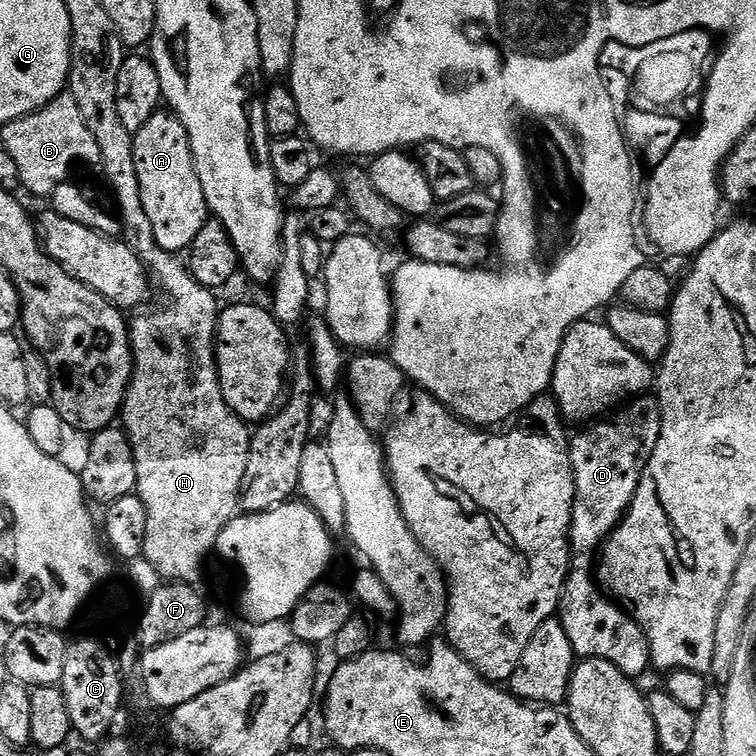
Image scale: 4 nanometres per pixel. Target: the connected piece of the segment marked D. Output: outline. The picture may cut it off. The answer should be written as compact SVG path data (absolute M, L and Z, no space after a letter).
M641 394L629 399L626 407L628 409L617 416L609 415L599 422L581 427L584 429L571 437L568 453L572 472L576 476L576 491L580 493L580 504L624 504L624 500L632 500L638 490L640 476L654 454L654 446L660 437L660 402L655 395Z

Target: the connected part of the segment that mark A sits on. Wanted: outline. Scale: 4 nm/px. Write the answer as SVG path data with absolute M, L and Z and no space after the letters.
M161 110L132 137L134 170L138 170L138 186L142 190L142 206L158 246L173 254L189 251L198 238L198 230L210 219L206 194L198 178L196 159L190 146L186 126L171 111Z

